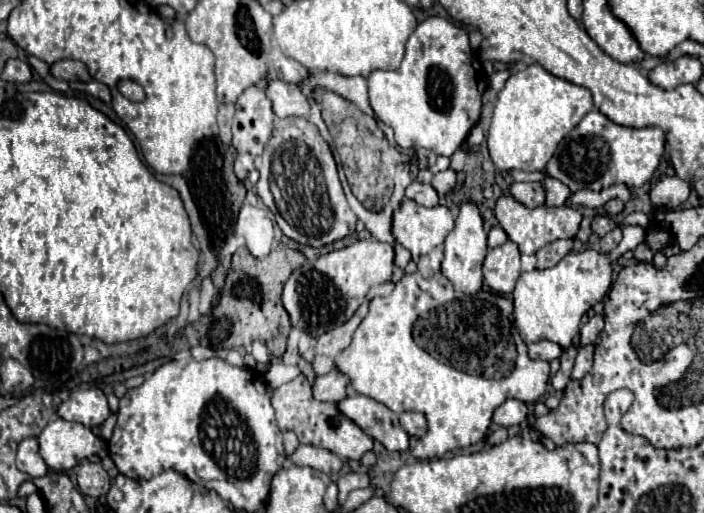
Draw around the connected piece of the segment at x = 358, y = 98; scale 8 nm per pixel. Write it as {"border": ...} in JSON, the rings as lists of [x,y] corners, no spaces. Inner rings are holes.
{"border":[[[320,72],[320,84],[328,80],[328,88],[342,98],[350,100],[356,104],[362,112],[374,116],[370,104],[368,104],[368,88],[366,88],[366,78],[364,76],[342,76],[342,74],[332,74],[332,72]]]}

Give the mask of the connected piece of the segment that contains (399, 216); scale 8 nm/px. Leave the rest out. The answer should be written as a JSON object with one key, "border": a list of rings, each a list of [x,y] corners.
{"border":[[[404,198],[400,202],[400,206],[396,208],[396,214],[392,218],[392,236],[396,238],[398,244],[402,244],[406,250],[410,250],[412,256],[424,256],[432,248],[440,246],[452,228],[454,228],[454,218],[446,206],[426,208],[408,198]]]}

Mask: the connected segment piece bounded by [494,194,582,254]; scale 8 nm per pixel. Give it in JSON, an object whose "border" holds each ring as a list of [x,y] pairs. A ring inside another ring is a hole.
{"border":[[[502,194],[498,198],[494,212],[496,212],[500,226],[504,228],[508,238],[518,244],[522,254],[534,254],[542,246],[546,246],[558,238],[574,238],[578,228],[580,228],[580,220],[582,220],[582,214],[576,208],[570,208],[570,206],[564,206],[564,208],[554,208],[554,206],[526,208],[524,204],[516,202],[510,194]]]}

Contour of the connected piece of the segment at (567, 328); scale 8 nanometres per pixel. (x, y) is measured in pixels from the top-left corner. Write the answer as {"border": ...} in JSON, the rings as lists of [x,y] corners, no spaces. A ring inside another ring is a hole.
{"border":[[[584,250],[584,252],[570,252],[566,254],[556,266],[546,270],[530,270],[524,272],[514,288],[514,322],[516,328],[526,344],[538,342],[538,340],[552,340],[558,342],[562,348],[568,348],[578,334],[578,326],[582,316],[601,302],[611,289],[612,262],[620,254],[614,252],[596,252],[596,250]]]}

